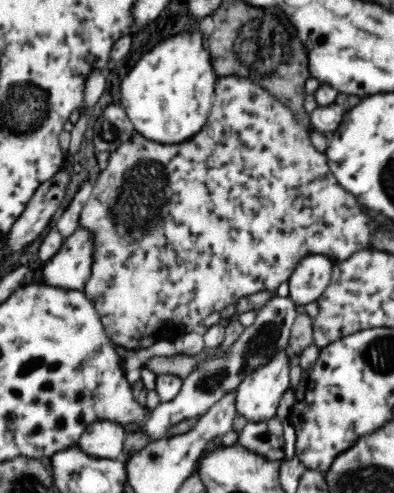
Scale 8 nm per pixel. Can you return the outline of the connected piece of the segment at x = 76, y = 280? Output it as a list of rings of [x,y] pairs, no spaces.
[[[73,232],[61,250],[38,269],[36,279],[46,286],[83,291],[91,275],[91,250],[93,244],[89,232]]]

